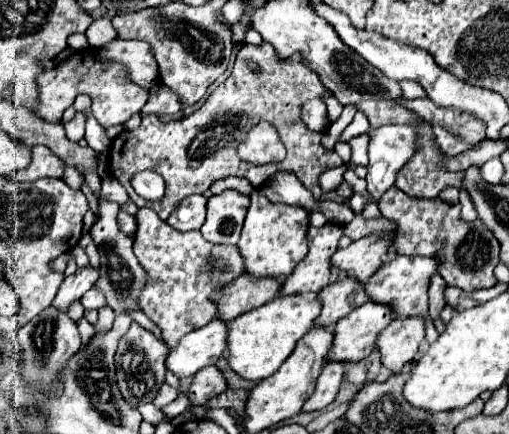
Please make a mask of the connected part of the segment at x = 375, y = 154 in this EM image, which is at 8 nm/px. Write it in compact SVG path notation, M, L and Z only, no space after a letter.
M355 113L355 119L351 121L351 125L341 133L339 141L347 143L353 137L359 135L369 135L369 165L367 165L367 193L379 203L381 195L395 183L397 173L401 171L401 167L415 155L417 151L417 137L421 133L419 123L401 123L401 125L383 125L373 129L366 117L361 113Z

